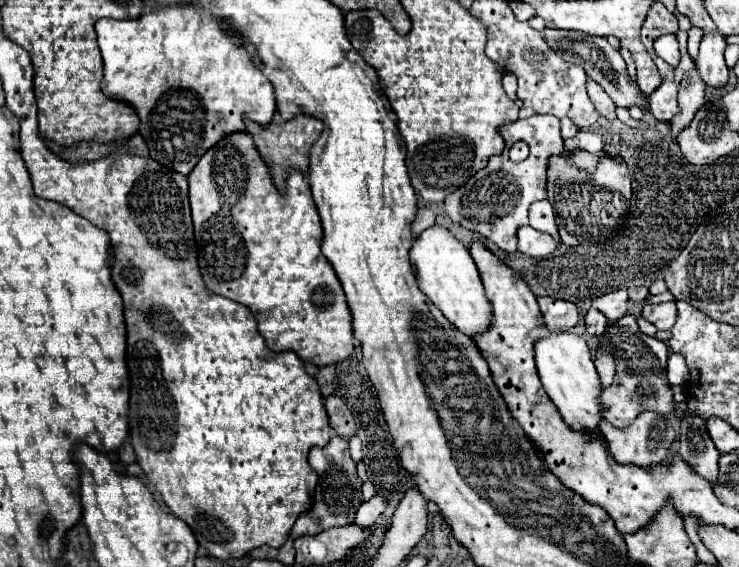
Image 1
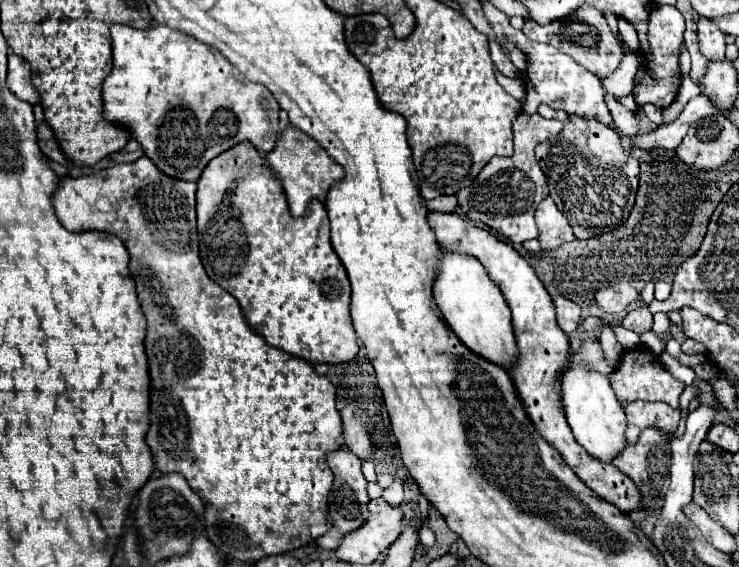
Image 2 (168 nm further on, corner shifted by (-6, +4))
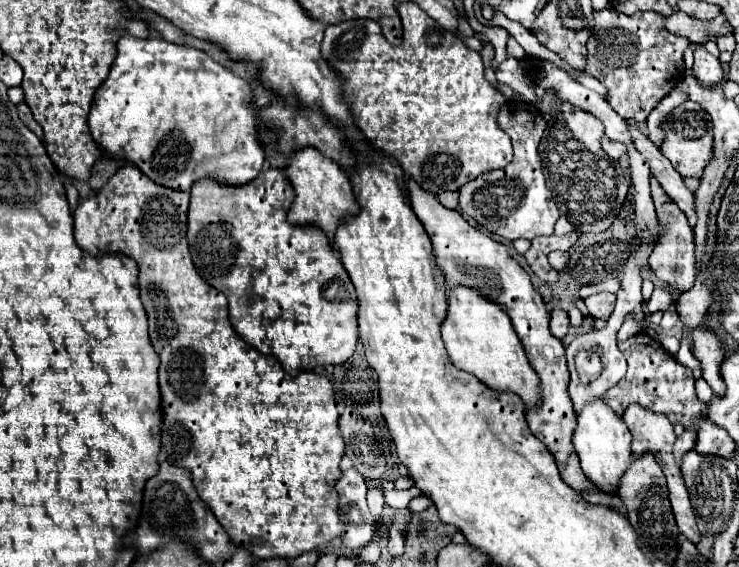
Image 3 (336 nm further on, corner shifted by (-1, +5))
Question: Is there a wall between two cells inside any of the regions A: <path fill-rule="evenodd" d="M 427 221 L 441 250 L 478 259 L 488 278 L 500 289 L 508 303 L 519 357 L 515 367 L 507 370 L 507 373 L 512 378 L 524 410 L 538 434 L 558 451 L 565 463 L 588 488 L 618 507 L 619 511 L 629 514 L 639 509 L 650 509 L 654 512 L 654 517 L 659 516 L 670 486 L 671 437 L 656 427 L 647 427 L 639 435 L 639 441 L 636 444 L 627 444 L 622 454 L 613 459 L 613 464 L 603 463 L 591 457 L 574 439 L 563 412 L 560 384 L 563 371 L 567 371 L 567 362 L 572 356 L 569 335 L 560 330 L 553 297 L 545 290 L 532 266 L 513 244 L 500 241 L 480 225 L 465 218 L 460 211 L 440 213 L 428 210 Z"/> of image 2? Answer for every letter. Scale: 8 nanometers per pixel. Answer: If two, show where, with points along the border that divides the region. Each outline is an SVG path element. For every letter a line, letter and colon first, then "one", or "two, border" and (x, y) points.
A: two, border (613, 463), (632, 481), (639, 491), (641, 497), (639, 508)

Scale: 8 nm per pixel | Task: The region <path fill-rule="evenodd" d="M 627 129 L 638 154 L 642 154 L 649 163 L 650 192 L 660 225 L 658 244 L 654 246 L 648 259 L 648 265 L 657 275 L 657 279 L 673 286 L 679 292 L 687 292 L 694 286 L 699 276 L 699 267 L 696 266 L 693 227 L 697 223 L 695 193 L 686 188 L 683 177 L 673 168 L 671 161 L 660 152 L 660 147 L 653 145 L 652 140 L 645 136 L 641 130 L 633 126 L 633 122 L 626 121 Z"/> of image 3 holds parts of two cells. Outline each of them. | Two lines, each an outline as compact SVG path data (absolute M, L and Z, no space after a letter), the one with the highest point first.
M626 121L626 124L638 154L642 154L649 163L650 175L658 180L662 190L684 212L689 225L695 227L698 220L694 204L695 193L686 188L683 177L673 168L671 161L660 152L660 147L653 145L649 137L633 126L633 122Z
M650 177L650 192L660 225L658 244L654 246L648 259L648 265L657 275L657 279L673 286L679 292L687 292L694 286L696 277L699 276L699 267L696 266L693 227L689 225L688 218L676 203L673 203L665 191L662 190L656 178Z

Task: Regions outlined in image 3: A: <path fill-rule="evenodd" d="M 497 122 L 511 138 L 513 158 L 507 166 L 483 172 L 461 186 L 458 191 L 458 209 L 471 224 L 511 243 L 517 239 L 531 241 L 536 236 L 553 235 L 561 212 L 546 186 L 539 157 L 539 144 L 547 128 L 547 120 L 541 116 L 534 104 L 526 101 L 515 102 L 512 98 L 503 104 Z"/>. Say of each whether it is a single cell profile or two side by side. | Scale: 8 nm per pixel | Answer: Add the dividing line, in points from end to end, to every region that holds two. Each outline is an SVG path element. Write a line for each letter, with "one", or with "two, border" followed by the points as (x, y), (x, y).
A: one

